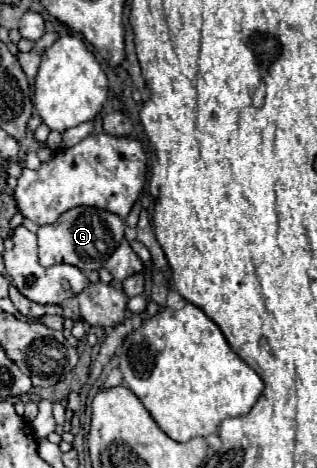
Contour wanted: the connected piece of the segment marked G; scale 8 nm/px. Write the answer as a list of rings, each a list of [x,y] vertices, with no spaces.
[[[74,207],[60,215],[60,219],[52,225],[42,225],[38,229],[38,251],[40,265],[50,267],[58,263],[76,265],[84,273],[96,271],[104,267],[104,261],[114,253],[114,249],[124,239],[124,221],[104,209],[96,207]]]

